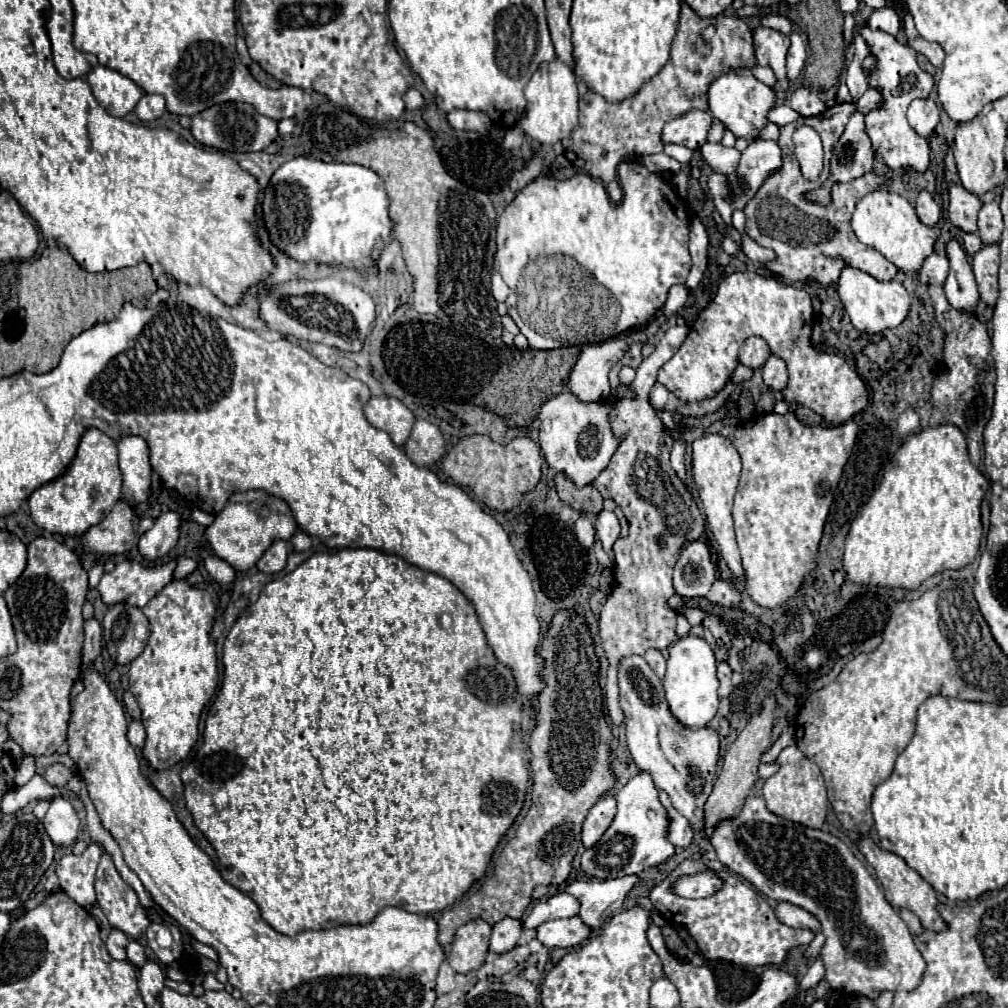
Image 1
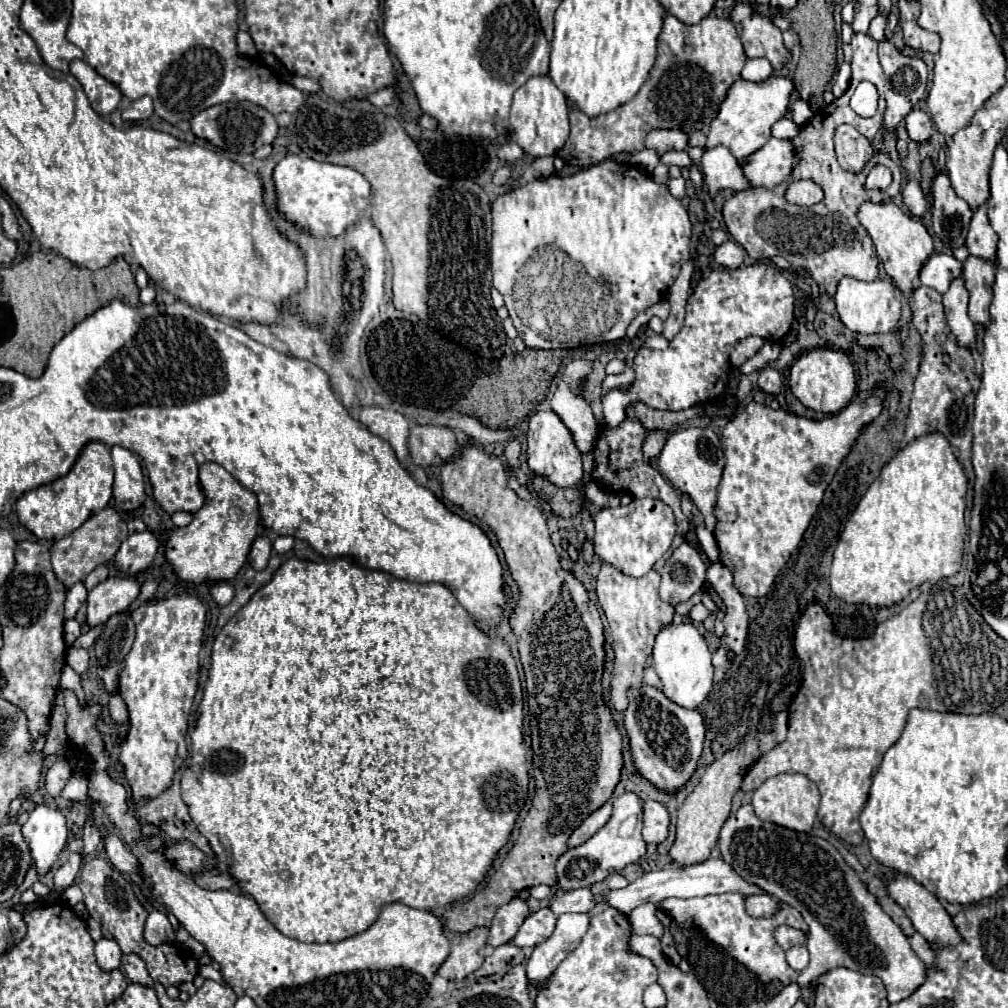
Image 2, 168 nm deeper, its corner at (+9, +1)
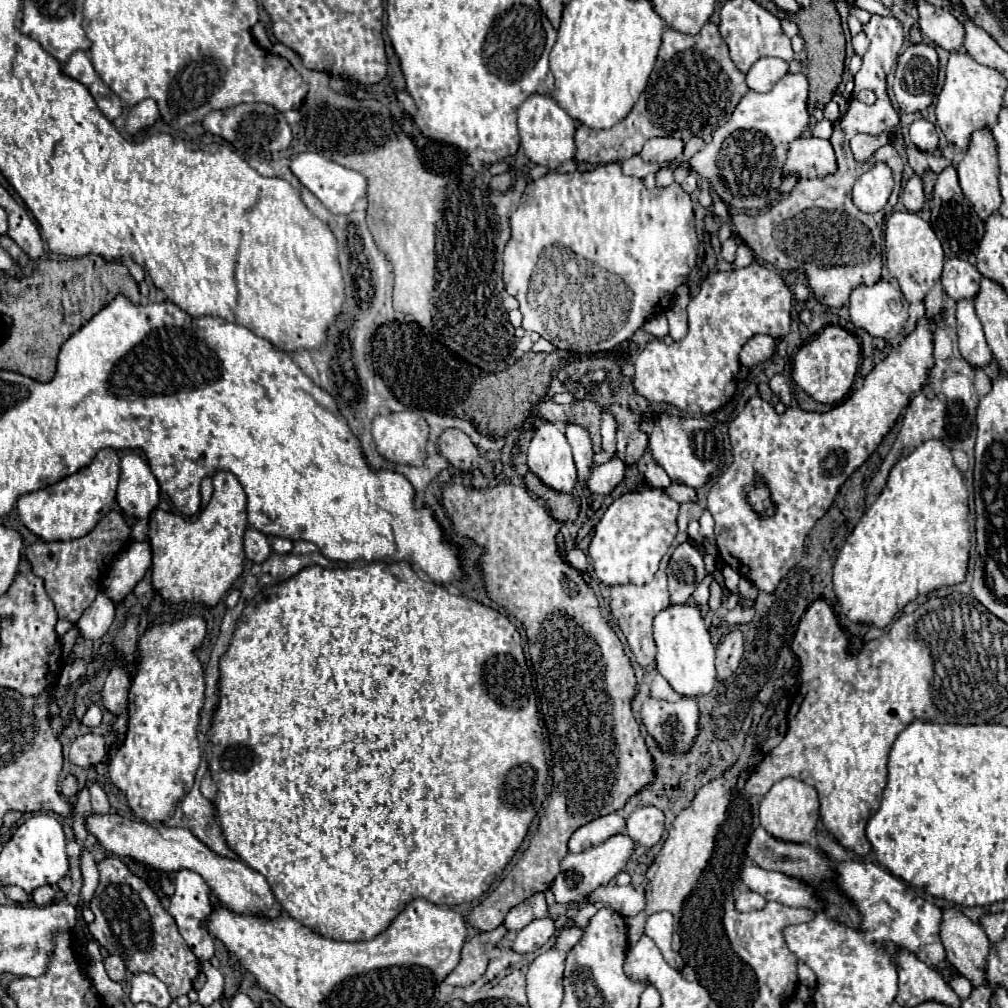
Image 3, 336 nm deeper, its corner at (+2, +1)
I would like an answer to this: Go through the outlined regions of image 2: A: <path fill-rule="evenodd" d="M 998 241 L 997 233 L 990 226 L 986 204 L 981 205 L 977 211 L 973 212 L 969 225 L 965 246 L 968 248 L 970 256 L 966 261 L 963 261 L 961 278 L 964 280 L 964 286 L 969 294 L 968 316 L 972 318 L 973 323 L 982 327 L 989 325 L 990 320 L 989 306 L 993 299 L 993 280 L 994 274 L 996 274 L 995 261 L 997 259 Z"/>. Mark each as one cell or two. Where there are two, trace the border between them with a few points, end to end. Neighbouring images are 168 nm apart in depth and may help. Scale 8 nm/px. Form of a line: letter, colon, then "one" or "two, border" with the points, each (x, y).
A: two, border (970, 256), (979, 256), (994, 264)

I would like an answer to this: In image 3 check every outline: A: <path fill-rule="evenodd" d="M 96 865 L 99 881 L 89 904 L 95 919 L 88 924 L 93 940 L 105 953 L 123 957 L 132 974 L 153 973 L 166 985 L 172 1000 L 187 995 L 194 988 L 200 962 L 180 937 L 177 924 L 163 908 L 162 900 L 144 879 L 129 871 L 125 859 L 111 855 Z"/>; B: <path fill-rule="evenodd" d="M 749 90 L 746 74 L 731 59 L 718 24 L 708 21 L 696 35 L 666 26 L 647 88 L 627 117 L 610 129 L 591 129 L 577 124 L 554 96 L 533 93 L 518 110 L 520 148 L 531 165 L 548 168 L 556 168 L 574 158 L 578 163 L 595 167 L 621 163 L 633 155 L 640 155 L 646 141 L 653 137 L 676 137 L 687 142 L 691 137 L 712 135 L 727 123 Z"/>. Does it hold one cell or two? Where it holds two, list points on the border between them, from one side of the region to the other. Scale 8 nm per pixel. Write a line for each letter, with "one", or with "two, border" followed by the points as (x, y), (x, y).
A: one
B: two, border (577, 124), (573, 136), (575, 145), (574, 157)

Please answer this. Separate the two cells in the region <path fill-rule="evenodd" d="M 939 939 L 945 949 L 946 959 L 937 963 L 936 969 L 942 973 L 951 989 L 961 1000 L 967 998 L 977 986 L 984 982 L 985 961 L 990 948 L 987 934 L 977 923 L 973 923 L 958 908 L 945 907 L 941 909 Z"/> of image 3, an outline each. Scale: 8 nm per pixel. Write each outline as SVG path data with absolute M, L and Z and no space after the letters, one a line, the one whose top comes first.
M945 907L941 909L939 939L945 949L946 960L963 977L969 979L973 986L984 982L985 961L990 948L987 934L977 923L973 923L958 908Z
M946 959L937 963L936 969L942 973L951 989L957 993L961 1000L967 998L967 996L971 994L971 990L973 990L973 984L971 984L971 981L958 973L958 971L956 971Z

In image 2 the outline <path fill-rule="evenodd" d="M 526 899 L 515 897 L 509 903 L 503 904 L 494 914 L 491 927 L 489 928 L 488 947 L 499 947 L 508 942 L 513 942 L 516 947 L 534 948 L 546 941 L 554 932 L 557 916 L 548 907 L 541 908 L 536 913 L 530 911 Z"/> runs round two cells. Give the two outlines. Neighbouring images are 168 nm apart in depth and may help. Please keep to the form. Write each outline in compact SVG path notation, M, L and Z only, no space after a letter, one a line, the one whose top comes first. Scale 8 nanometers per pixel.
M517 896L496 910L487 941L490 949L513 942L520 925L531 914L530 907L526 902L526 899Z
M548 907L541 908L536 913L532 912L526 917L516 936L513 944L520 948L534 948L546 941L554 932L557 916Z

